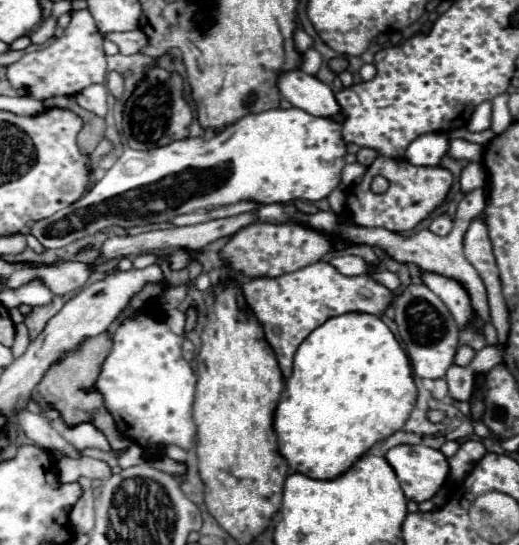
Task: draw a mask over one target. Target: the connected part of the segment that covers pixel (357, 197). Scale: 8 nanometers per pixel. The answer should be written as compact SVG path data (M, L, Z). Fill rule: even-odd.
M377 157L369 167L359 185L349 189L347 195L347 207L353 213L353 223L359 223L363 227L385 227L389 231L411 231L417 227L423 219L427 219L435 207L443 205L447 199L447 193L453 185L453 175L449 169L443 167L417 167L411 165L407 159L391 159L391 157ZM373 177L385 177L389 181L389 189L381 195L371 191Z

